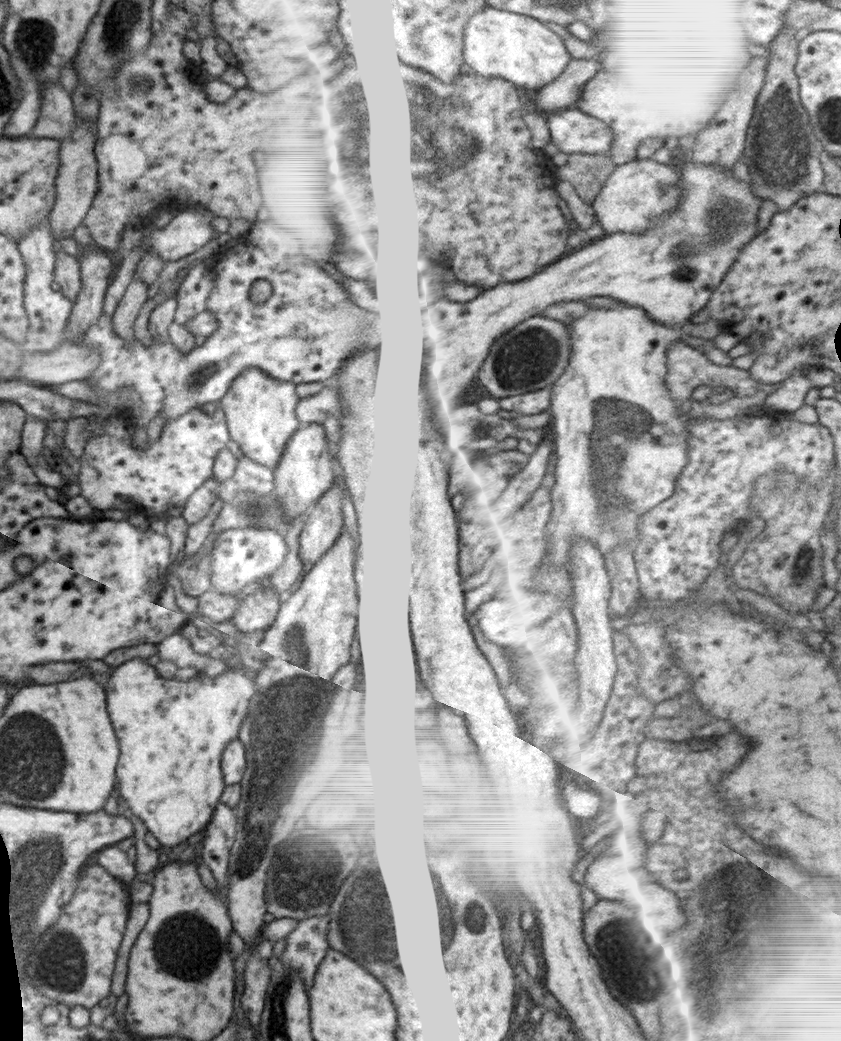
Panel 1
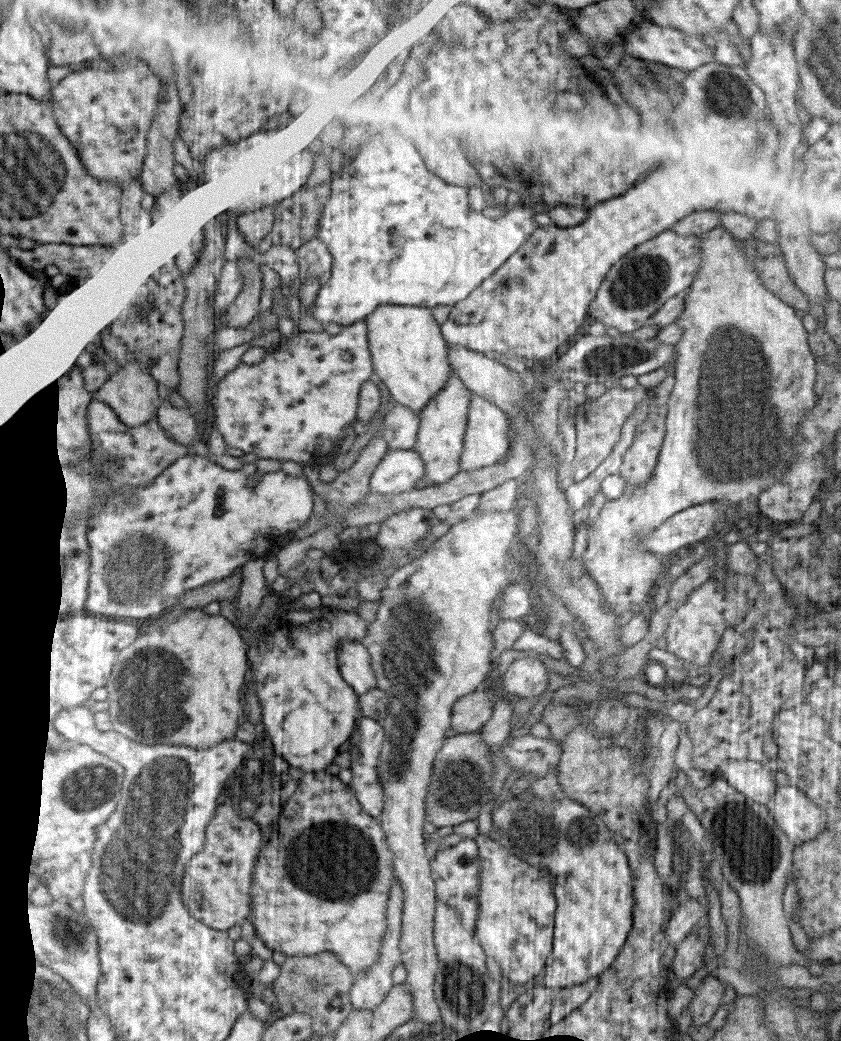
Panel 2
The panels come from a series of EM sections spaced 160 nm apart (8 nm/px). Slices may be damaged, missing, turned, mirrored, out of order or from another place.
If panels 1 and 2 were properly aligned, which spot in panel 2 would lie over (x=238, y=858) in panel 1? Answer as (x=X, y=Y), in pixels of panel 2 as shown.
(x=377, y=771)

